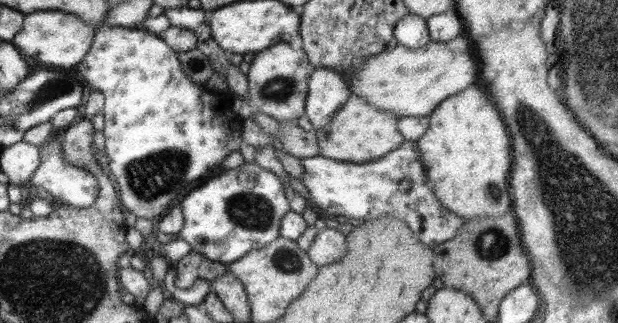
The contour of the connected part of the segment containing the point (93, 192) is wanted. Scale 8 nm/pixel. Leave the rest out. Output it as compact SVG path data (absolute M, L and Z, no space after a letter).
M61 131L55 132L55 137L43 145L41 148L41 164L37 170L33 172L30 178L30 184L37 188L47 190L56 202L69 204L71 207L89 208L97 201L99 197L99 181L97 177L83 169L83 167L73 166L63 157L63 149L61 149Z

